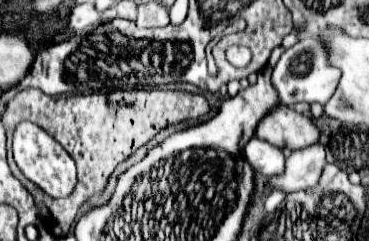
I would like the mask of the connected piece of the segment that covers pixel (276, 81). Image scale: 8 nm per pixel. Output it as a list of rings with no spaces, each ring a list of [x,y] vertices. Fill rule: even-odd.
[[[302,38],[300,42],[296,42],[292,48],[288,48],[278,64],[272,70],[272,86],[278,92],[278,100],[286,106],[292,106],[296,102],[320,102],[326,104],[326,100],[334,94],[336,84],[338,84],[338,68],[330,68],[326,64],[326,52],[324,46],[320,44],[318,38]]]

